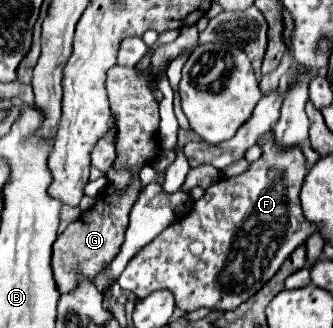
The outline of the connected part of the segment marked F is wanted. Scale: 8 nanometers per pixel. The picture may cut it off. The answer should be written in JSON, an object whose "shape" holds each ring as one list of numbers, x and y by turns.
{"shape":[[273,132,263,134,257,140,257,146,263,148,257,162,251,162,239,176,221,178,211,184,205,190,205,196,193,200,193,206,185,216,175,220,175,224,169,224,155,240,151,240,151,244,143,246,135,258,129,260,117,280,121,288,133,292,141,300,155,290,169,290,181,310,197,310,201,306,213,310,223,310,221,306,225,306,227,310,235,310,273,278,285,258,317,232,317,226,303,216,299,204,299,190,307,174,307,162,301,148,275,148]]}

